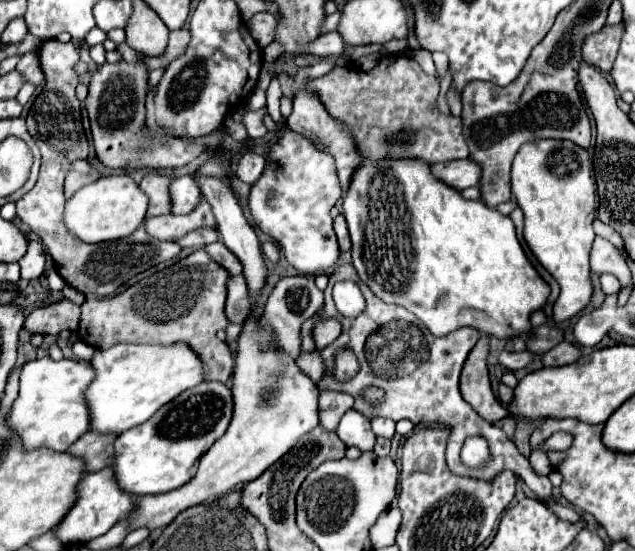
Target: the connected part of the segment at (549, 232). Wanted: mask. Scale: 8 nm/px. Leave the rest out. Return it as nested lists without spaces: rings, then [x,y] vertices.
[[[568,140],[524,144],[512,164],[512,194],[524,212],[528,248],[560,284],[552,322],[570,320],[590,304],[594,292],[588,258],[594,242],[592,222],[598,210],[598,194],[590,154]]]

